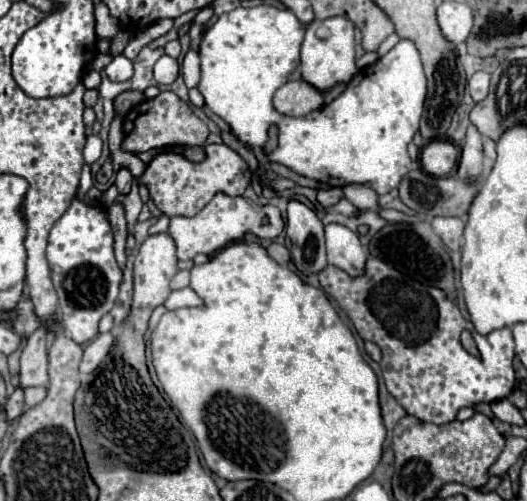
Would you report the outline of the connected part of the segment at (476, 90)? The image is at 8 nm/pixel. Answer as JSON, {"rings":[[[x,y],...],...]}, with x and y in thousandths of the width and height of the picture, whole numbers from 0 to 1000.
{"rings":[[[903,144],[888,164],[888,180],[892,180],[892,192],[899,204],[915,204],[926,192],[926,176],[930,176],[926,144]]]}

